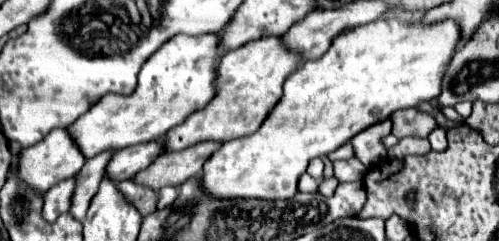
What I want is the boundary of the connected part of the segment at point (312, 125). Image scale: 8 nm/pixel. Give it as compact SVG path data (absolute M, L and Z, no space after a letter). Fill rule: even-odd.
M382 19L370 25L338 35L332 47L314 61L304 61L284 83L284 95L270 111L262 127L240 139L226 141L202 171L202 187L214 197L246 197L246 199L290 199L298 191L298 179L306 171L310 159L324 157L350 141L370 125L384 121L390 113L406 107L418 107L440 95L442 77L460 45L460 27L454 19L438 23L398 23L398 19Z

